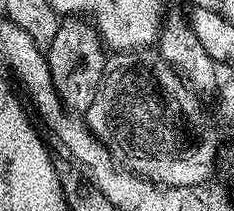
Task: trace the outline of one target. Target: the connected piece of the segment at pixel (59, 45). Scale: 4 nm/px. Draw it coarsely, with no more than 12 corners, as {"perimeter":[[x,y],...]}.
{"perimeter":[[87,19],[64,20],[45,56],[53,88],[86,114],[109,53]]}

